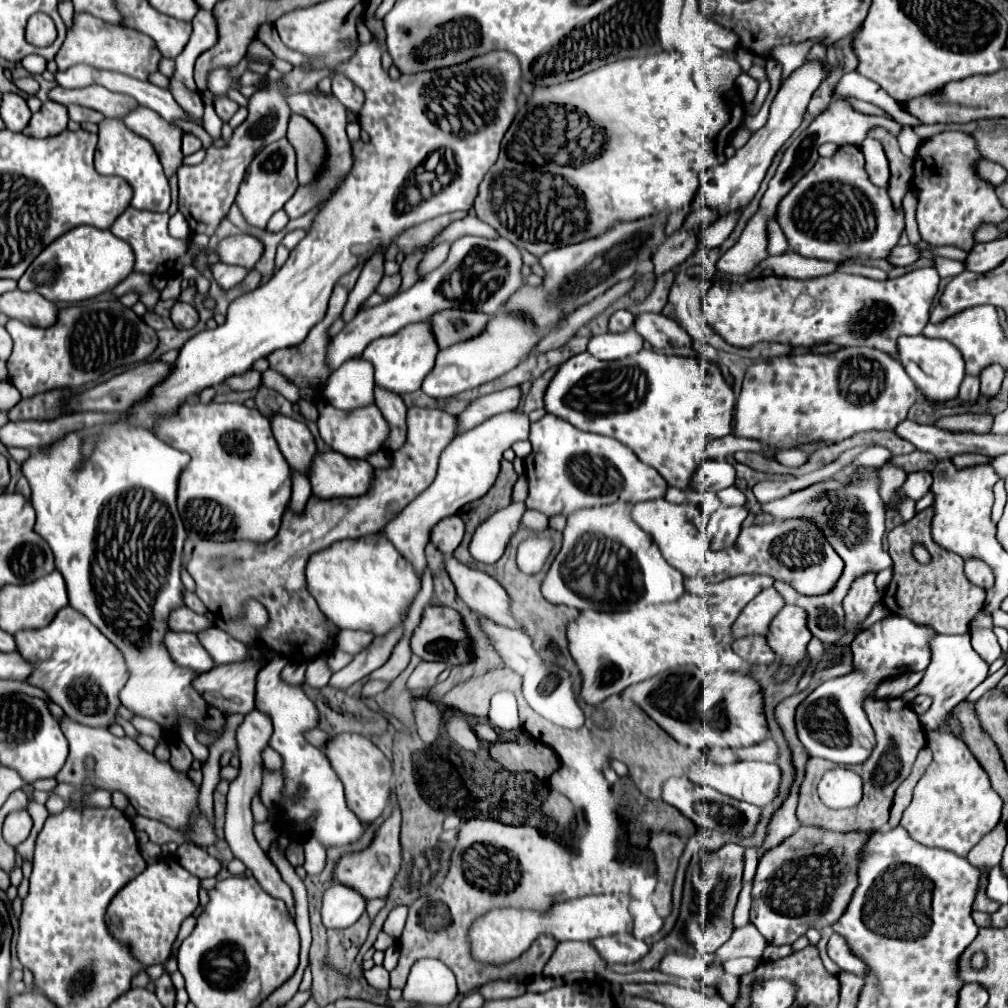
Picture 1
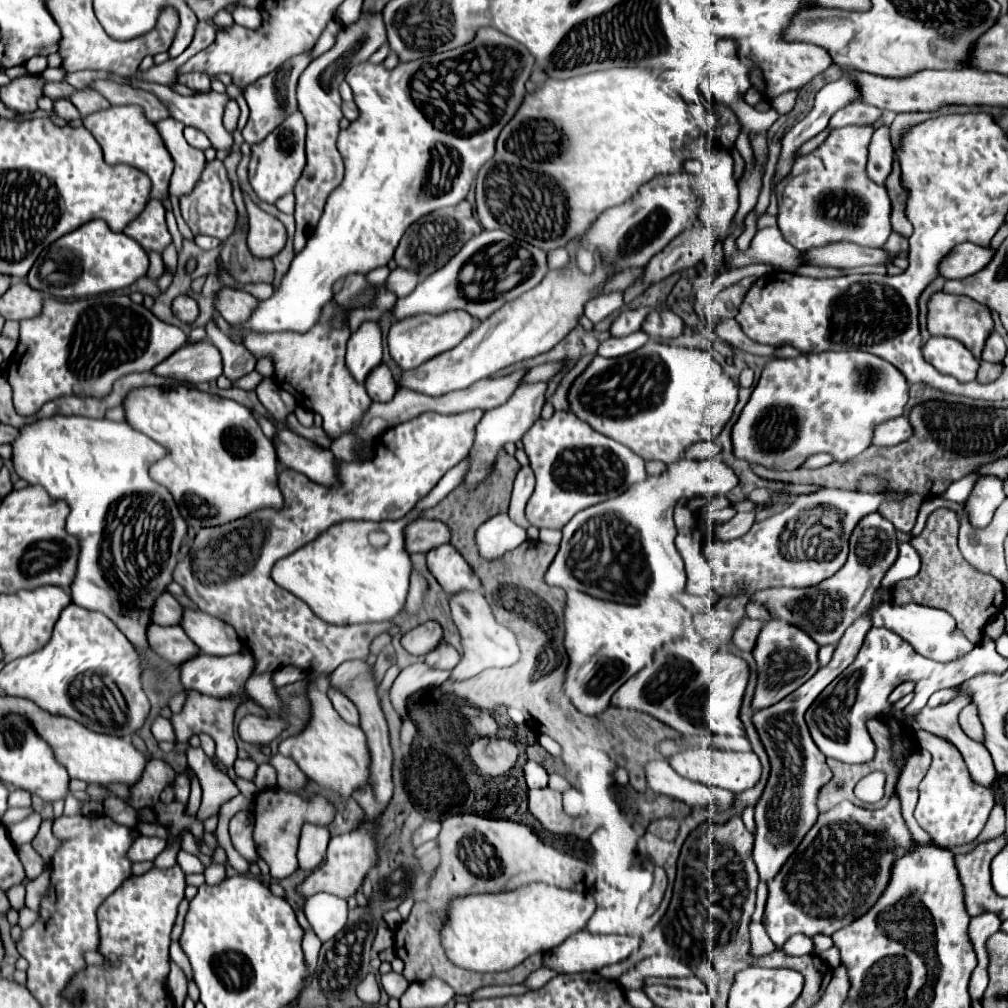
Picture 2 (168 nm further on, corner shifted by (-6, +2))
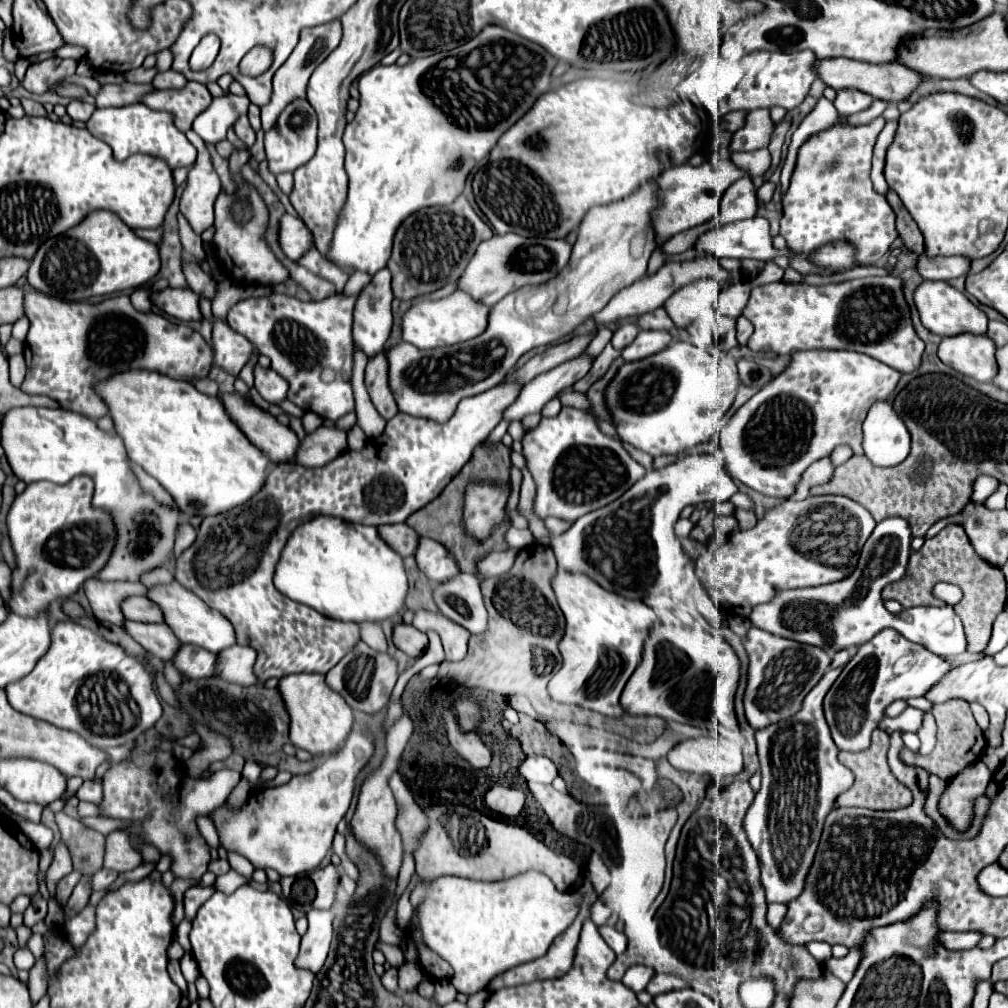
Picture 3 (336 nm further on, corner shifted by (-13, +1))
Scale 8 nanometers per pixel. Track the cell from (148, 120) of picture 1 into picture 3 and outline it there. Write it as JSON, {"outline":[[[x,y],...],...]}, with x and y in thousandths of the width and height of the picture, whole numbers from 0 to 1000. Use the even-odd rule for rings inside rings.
{"outline":[[[191,129],[186,131],[186,137],[197,149],[197,153],[191,169],[188,171],[188,183],[180,194],[178,206],[193,232],[201,232],[211,222],[211,202],[215,192],[219,190],[219,181],[209,165],[203,141]]]}

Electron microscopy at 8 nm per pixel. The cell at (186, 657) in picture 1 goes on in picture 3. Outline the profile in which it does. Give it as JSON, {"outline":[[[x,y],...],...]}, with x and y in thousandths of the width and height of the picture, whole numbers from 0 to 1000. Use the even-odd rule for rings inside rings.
{"outline":[[[122,617],[122,625],[138,637],[146,647],[158,655],[170,655],[178,643],[178,635],[166,619],[142,619],[142,617]]]}

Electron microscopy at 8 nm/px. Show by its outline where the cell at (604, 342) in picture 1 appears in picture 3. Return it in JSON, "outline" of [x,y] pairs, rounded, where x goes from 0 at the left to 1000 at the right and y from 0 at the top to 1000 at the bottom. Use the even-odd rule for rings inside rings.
{"outline":[[[636,327],[632,335],[616,349],[616,353],[622,359],[638,357],[640,353],[648,353],[648,349],[656,349],[656,345],[662,345],[666,337],[668,333],[660,327]]]}

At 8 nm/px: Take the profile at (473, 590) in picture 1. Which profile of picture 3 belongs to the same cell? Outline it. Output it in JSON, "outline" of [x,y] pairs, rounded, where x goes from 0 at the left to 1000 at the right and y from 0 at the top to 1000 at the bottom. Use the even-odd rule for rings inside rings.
{"outline":[[[416,534],[416,540],[414,540],[414,546],[410,552],[412,552],[416,565],[430,577],[441,577],[455,567],[451,556],[432,536]]]}

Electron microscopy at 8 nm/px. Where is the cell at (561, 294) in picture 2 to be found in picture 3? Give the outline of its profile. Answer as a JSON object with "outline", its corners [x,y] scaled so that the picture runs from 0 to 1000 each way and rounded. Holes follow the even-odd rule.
{"outline":[[[652,175],[644,177],[640,183],[636,183],[628,192],[600,204],[586,206],[580,216],[574,222],[572,240],[568,244],[568,252],[564,262],[549,276],[533,284],[523,284],[520,288],[507,290],[497,298],[485,312],[485,323],[483,327],[463,339],[441,343],[441,345],[430,345],[418,349],[416,345],[410,345],[410,341],[396,339],[390,345],[382,349],[386,357],[386,385],[390,389],[390,395],[394,399],[396,409],[412,413],[412,415],[424,415],[432,419],[443,419],[455,397],[463,393],[473,393],[489,383],[493,383],[501,373],[509,367],[511,359],[533,343],[545,343],[566,331],[578,317],[586,315],[590,310],[594,310],[610,290],[616,286],[628,282],[642,270],[642,260],[646,250],[650,248],[652,240],[648,238],[648,226],[644,226],[644,210],[648,206],[656,204],[656,196],[652,194]]]}

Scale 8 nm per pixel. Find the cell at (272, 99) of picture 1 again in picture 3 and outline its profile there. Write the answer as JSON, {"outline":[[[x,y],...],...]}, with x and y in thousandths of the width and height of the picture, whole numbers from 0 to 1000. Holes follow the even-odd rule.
{"outline":[[[330,20],[326,24],[320,26],[311,26],[311,28],[303,28],[299,32],[299,40],[293,46],[293,50],[289,52],[289,56],[285,58],[285,62],[275,69],[273,77],[271,77],[271,95],[269,101],[259,105],[259,119],[261,119],[261,129],[271,127],[271,123],[275,121],[277,113],[281,111],[281,107],[293,99],[303,95],[303,83],[307,81],[307,75],[311,73],[311,67],[314,67],[314,63],[318,63],[318,60],[322,60],[322,56],[326,56],[326,52],[330,52],[330,48],[334,48],[334,44],[338,42],[338,22]]]}

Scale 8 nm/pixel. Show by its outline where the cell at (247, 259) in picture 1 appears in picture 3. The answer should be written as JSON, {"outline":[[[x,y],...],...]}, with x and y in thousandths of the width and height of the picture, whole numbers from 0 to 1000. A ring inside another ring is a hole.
{"outline":[[[289,212],[279,216],[279,246],[289,258],[297,258],[311,244],[311,232],[303,222]]]}

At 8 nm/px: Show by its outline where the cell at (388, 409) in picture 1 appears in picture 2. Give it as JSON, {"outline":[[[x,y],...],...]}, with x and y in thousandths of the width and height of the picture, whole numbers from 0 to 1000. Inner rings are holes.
{"outline":[[[381,360],[375,362],[375,366],[371,366],[365,372],[361,384],[369,394],[369,398],[375,398],[375,400],[385,400],[393,390],[393,378]]]}

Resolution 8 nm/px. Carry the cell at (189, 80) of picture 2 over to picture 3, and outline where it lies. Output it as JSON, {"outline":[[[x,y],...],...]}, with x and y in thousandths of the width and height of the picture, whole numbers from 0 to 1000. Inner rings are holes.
{"outline":[[[186,81],[184,87],[178,89],[156,89],[142,97],[152,109],[166,109],[174,113],[174,125],[182,131],[189,129],[191,119],[209,103],[209,91],[203,83]]]}

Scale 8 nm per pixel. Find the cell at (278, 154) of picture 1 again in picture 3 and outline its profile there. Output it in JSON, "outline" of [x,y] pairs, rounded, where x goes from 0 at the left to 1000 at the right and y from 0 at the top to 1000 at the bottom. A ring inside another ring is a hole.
{"outline":[[[291,99],[291,103],[283,105],[283,111],[275,117],[275,123],[263,131],[263,151],[267,159],[267,169],[271,173],[291,171],[295,165],[307,161],[314,149],[314,113],[307,99]]]}

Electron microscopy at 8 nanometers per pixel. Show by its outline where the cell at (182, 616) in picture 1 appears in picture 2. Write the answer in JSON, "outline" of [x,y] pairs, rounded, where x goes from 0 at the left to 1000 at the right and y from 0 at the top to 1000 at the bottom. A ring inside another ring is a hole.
{"outline":[[[163,588],[157,592],[155,602],[151,606],[151,618],[155,620],[179,620],[183,610],[183,602],[171,592],[169,588]]]}

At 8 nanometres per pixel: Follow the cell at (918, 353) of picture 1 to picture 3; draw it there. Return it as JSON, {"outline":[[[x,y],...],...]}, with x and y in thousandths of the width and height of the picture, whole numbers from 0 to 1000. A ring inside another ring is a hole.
{"outline":[[[953,331],[934,337],[932,355],[957,373],[963,373],[971,379],[983,379],[991,365],[987,357],[987,347],[989,343],[977,331]]]}

